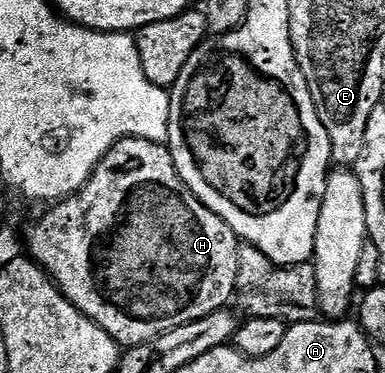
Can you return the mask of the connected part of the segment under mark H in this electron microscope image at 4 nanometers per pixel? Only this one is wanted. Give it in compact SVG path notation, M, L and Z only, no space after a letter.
M126 138L120 140L107 154L100 160L99 166L92 172L92 177L84 183L75 196L68 197L51 205L52 208L26 236L26 252L31 259L35 260L49 276L52 277L53 284L60 289L63 294L80 313L86 318L90 318L106 334L110 334L116 339L116 343L121 346L135 346L145 344L178 326L186 326L186 322L194 322L198 318L206 318L206 314L214 314L220 308L229 303L228 299L232 295L235 297L238 292L238 254L242 247L242 241L237 236L235 230L228 225L218 214L210 211L184 185L178 170L174 166L172 153L168 151L164 144L155 144L142 138Z

